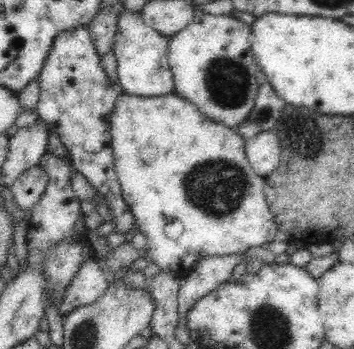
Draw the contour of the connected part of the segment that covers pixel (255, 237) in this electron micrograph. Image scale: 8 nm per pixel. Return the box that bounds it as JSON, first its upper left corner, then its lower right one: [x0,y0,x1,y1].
[109,91,279,276]

